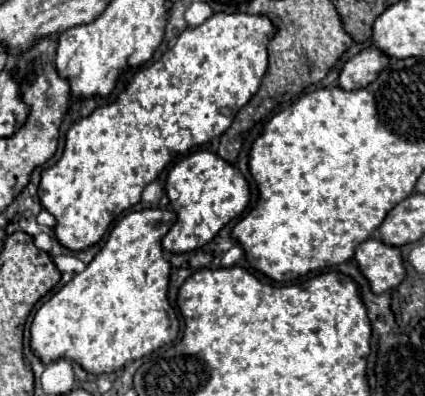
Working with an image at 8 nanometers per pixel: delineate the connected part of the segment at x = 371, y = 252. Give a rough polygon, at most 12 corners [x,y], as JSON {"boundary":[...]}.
{"boundary":[[367,239],[355,249],[375,295],[403,281],[397,247]]}

